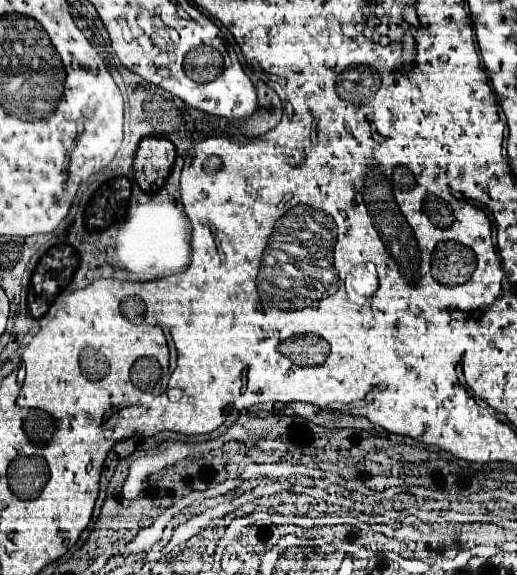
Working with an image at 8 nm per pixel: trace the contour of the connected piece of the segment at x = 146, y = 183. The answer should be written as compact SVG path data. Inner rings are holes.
M156 136L142 138L134 158L134 176L138 186L148 194L156 194L166 182L174 158L176 150L170 140Z

